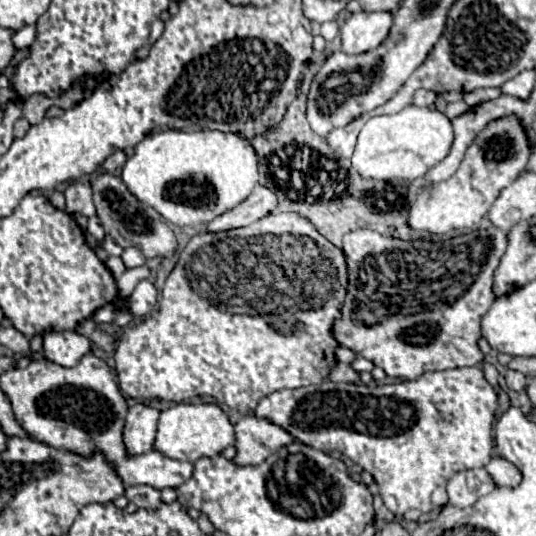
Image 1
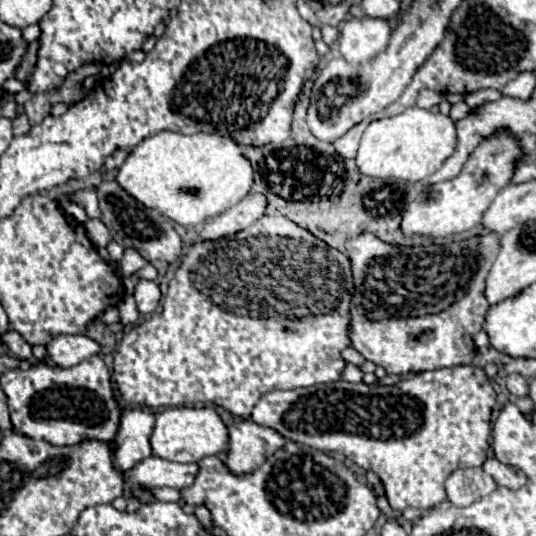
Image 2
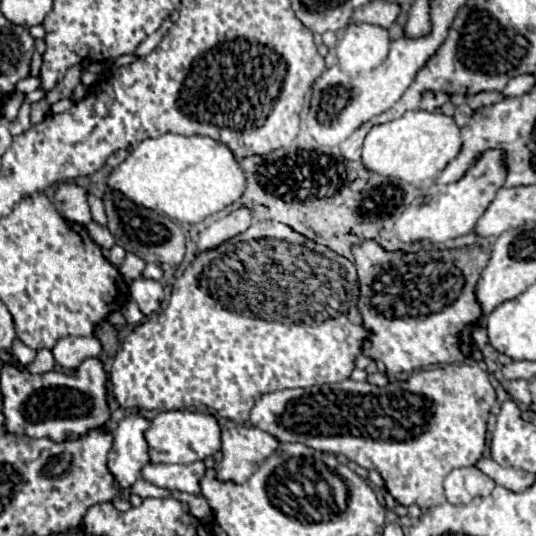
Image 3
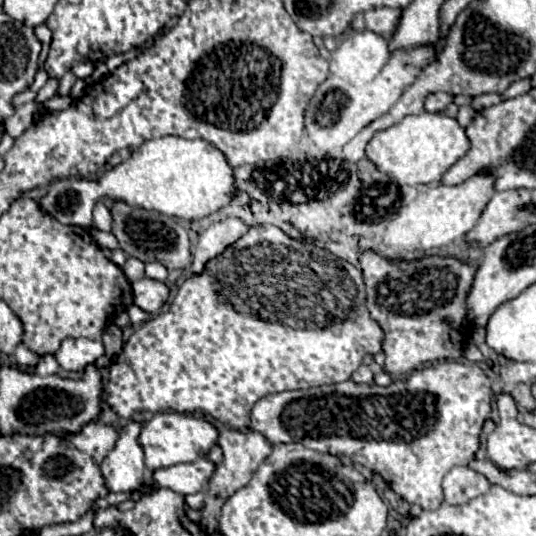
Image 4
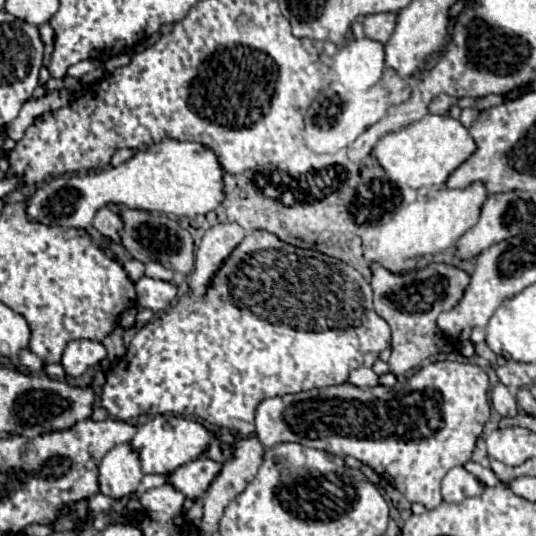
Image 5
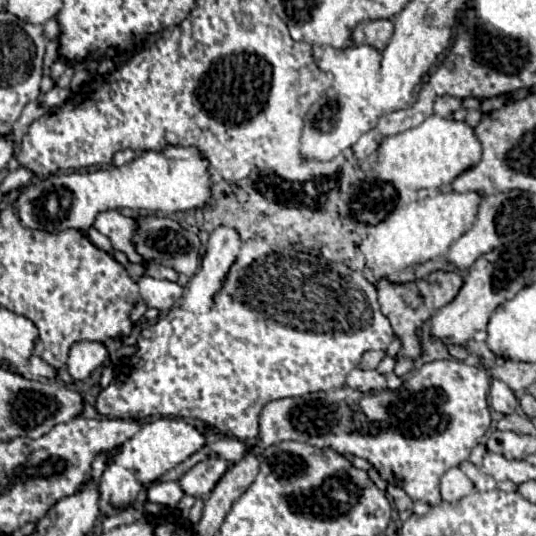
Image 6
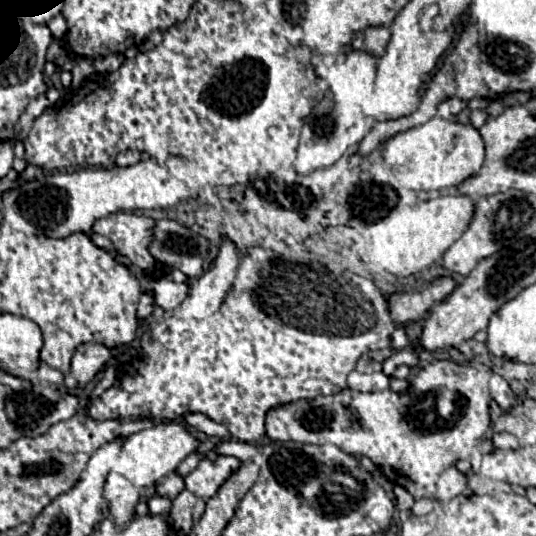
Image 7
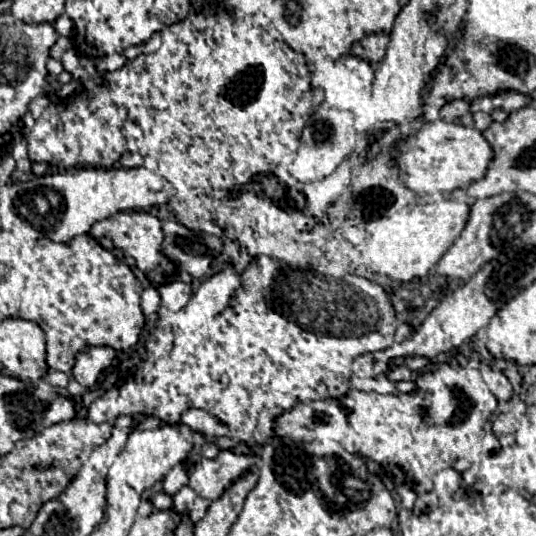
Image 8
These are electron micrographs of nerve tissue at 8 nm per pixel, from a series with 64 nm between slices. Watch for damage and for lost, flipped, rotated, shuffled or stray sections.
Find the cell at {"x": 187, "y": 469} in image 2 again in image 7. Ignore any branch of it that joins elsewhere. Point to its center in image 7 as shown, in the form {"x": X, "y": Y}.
{"x": 204, "y": 482}

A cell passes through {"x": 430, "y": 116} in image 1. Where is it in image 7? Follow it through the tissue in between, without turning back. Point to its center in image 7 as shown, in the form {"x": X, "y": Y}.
{"x": 438, "y": 156}

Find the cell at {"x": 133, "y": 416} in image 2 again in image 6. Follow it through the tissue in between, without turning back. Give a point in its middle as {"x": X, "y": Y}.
{"x": 119, "y": 486}

